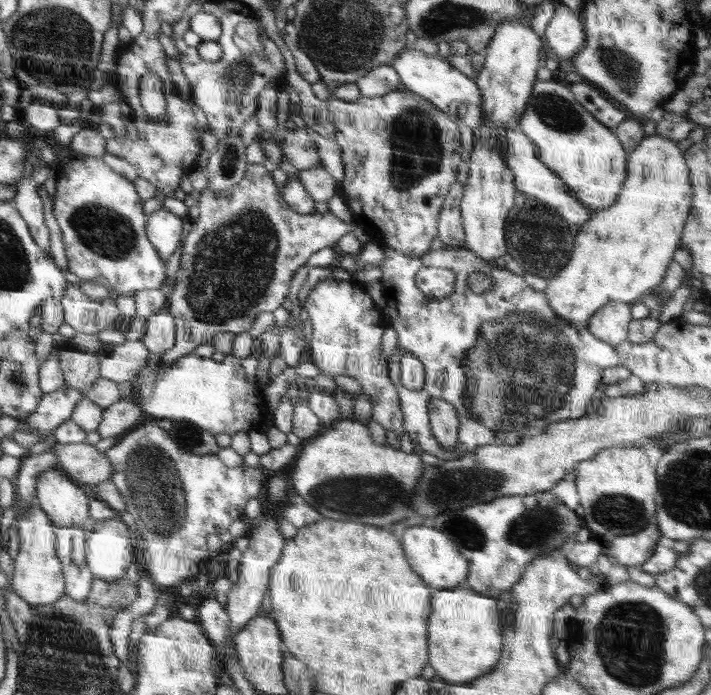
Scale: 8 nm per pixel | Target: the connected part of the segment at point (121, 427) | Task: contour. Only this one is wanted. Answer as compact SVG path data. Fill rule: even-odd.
M125 391L119 402L104 409L103 419L96 431L100 433L101 438L119 439L136 426L142 415L143 412L134 404L133 394Z

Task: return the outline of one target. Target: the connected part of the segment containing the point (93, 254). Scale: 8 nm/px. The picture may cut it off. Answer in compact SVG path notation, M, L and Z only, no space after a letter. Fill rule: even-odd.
M85 157L82 160L72 159L69 163L63 166L62 173L58 176L56 193L52 197L54 199L53 214L58 221L62 231L62 240L65 246L67 256L67 270L76 274L82 281L102 282L108 287L116 290L118 295L134 296L142 290L160 289L165 282L166 267L165 262L158 256L157 250L148 240L146 232L147 216L142 211L143 200L138 196L135 184L133 181L124 178L121 174L114 172L104 161L102 157Z

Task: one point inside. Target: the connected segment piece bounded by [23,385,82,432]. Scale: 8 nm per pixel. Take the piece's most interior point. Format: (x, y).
(55, 408)

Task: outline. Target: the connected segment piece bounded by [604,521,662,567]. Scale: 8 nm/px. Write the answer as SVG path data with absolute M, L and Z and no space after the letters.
M653 521L636 534L622 535L609 541L604 554L614 557L618 565L639 567L653 555L661 537L659 527Z

